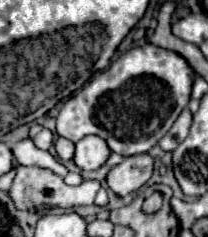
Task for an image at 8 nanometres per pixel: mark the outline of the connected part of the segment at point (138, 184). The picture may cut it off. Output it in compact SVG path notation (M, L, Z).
M150 154L130 156L124 158L124 162L120 162L118 166L114 166L108 172L106 180L108 186L114 190L114 194L126 196L140 190L150 180L152 170L154 170L154 158Z

